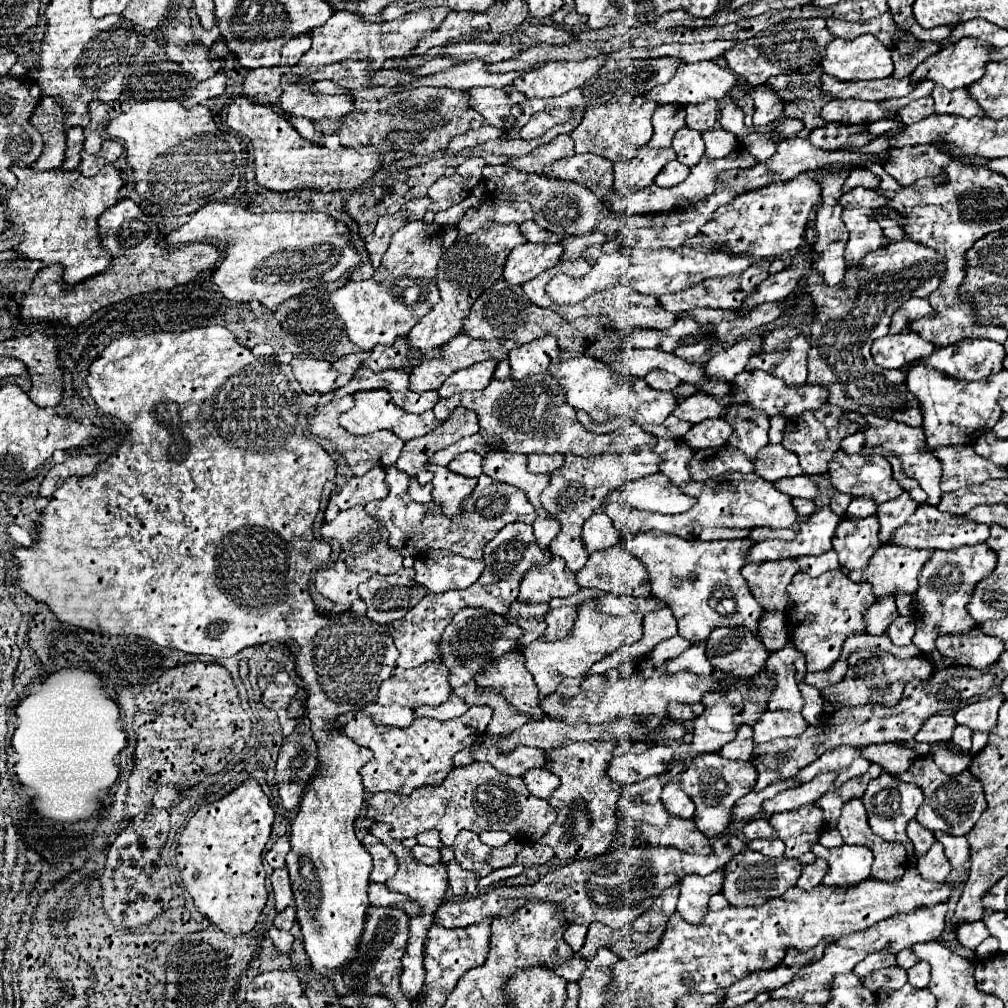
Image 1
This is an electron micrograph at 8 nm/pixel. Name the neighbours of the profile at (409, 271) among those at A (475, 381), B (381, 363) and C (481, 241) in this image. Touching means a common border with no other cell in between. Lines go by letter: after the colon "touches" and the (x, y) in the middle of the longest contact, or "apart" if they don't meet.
A: apart
B: touches (388, 345)
C: touches (438, 293)

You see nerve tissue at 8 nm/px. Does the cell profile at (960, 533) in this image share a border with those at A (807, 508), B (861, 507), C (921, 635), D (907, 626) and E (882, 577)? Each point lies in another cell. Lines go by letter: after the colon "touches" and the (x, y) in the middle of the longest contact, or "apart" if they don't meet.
A: apart
B: apart
C: touches (959, 547)
D: apart
E: touches (909, 547)

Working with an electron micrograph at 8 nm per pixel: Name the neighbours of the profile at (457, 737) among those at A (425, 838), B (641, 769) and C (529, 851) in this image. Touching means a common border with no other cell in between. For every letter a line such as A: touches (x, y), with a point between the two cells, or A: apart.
A: apart
B: apart
C: apart

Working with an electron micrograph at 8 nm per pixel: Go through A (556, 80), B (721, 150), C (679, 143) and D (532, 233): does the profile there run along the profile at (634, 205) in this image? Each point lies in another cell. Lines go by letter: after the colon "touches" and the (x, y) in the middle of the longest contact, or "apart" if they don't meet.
A: apart
B: touches (720, 157)
C: touches (698, 161)
D: apart

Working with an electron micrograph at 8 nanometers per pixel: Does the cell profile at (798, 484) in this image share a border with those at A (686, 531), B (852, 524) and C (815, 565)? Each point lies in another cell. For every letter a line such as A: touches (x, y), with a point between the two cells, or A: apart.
A: touches (782, 491)
B: apart
C: apart

